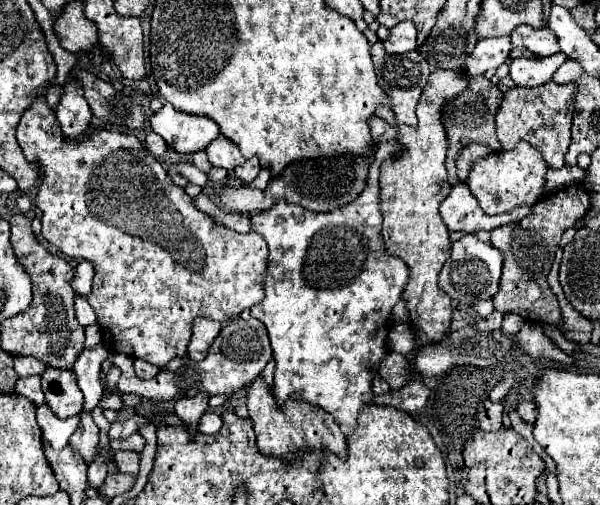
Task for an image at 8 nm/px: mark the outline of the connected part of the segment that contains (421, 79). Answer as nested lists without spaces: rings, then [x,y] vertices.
[[[382,40],[372,44],[372,60],[374,60],[376,74],[378,74],[378,84],[390,98],[390,106],[378,106],[376,114],[384,118],[390,126],[396,126],[396,124],[416,126],[416,102],[430,76],[430,64],[424,60],[424,56],[418,50],[408,52],[408,54],[388,54],[384,50]]]

